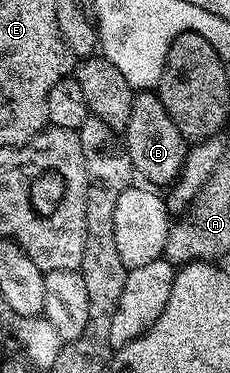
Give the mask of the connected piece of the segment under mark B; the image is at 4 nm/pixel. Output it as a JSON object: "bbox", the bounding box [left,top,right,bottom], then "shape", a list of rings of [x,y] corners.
{"bbox":[122,90,190,188],"shape":[[[151,90],[133,93],[130,124],[126,124],[122,132],[122,141],[124,147],[128,149],[133,171],[139,177],[141,174],[145,178],[143,179],[145,183],[156,188],[171,187],[180,177],[180,169],[184,167],[184,157],[190,149],[182,132],[178,132],[177,126],[174,125],[174,120],[170,120],[170,112],[166,112],[159,93]]]}

